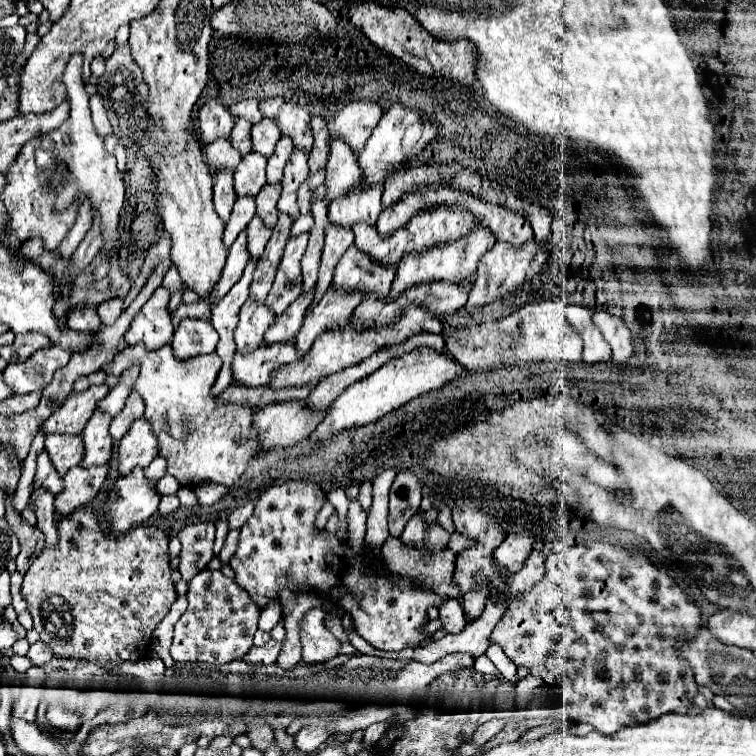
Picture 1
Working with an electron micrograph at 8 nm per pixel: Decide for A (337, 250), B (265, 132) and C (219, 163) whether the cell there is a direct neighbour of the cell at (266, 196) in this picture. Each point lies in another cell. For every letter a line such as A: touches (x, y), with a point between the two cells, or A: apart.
A: apart
B: apart
C: apart

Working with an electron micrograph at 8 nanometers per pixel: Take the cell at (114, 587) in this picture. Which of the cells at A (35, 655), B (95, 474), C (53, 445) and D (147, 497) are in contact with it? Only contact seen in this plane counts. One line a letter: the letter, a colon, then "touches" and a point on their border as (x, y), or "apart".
A: touches (46, 645)
B: touches (71, 511)
C: apart
D: touches (118, 531)

